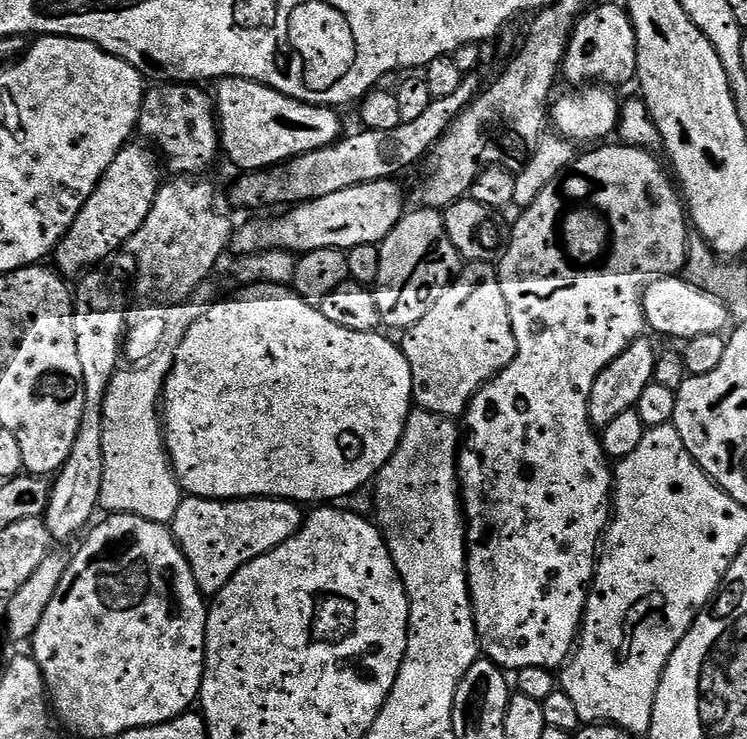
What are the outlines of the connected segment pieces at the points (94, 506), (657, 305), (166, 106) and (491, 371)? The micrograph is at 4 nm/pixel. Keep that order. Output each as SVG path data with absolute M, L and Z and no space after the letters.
M84 404L84 417L78 430L78 438L74 438L74 450L70 450L70 458L66 458L66 462L51 481L52 497L48 500L48 511L42 517L53 541L72 540L76 535L79 537L93 523L92 515L98 512L104 469L103 429L104 404Z
M661 276L644 290L644 323L660 336L673 336L680 342L698 338L699 335L723 333L728 324L730 309L723 299L718 299L697 283L675 276Z
M164 82L161 88L149 87L144 93L139 135L153 140L160 147L159 155L168 159L168 164L176 174L196 174L204 172L220 156L221 138L217 117L217 105L213 97L203 92L203 87L188 82Z
M500 280L492 284L491 287L480 288L480 292L476 292L476 296L472 296L472 300L468 300L468 304L460 304L460 308L456 308L456 312L444 312L444 316L432 316L432 320L422 318L413 328L407 329L405 336L408 337L402 340L402 351L412 367L412 394L415 403L423 411L432 412L436 416L447 416L449 418L463 417L464 413L468 411L468 405L471 404L476 393L489 380L493 380L495 376L500 375L506 366L510 366L513 358L516 356L516 339L514 338L514 330L510 322L510 310L506 306L506 294L504 293L503 283Z

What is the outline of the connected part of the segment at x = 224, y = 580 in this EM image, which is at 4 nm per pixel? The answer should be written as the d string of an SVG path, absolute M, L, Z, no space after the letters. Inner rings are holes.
M188 496L181 499L170 527L194 584L196 580L195 587L212 598L228 585L239 568L296 535L305 519L301 505L290 500L203 500Z

